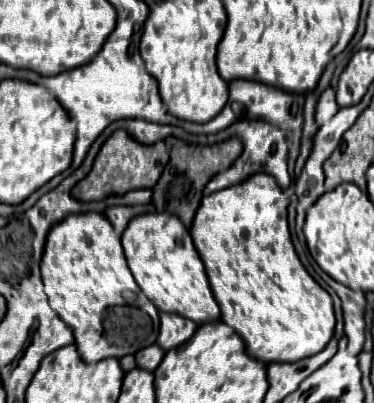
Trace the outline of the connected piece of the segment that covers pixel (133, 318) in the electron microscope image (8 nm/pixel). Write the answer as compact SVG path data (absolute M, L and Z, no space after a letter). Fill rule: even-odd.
M72 214L60 224L56 224L48 238L44 256L40 262L44 292L50 300L52 310L58 318L72 328L74 342L78 348L78 356L84 362L100 362L106 358L122 358L128 354L136 354L140 348L152 346L158 336L158 310L150 300L142 294L138 284L134 282L122 252L120 238L116 236L112 224L102 214ZM126 292L132 292L132 302L126 300Z

